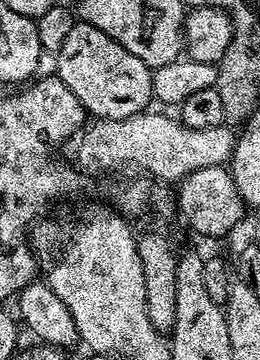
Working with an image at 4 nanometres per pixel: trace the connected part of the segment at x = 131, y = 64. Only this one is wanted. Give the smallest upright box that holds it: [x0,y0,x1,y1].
[55,21,153,122]

